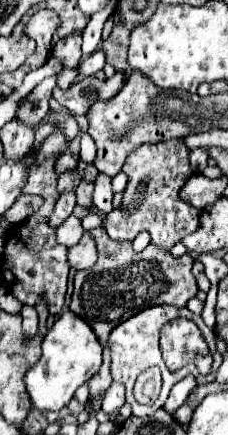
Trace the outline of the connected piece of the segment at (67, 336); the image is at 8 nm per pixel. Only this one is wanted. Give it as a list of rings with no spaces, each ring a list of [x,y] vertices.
[[[71,311],[57,317],[53,327],[43,339],[41,359],[27,371],[25,385],[31,405],[39,411],[61,411],[69,405],[79,385],[91,379],[101,367],[101,345],[85,321],[75,317]]]

